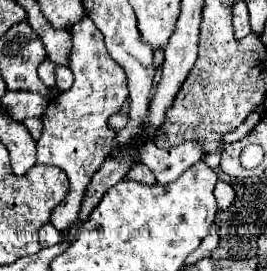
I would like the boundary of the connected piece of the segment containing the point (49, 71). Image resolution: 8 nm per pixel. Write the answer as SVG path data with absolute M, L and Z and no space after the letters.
M48 58L38 66L38 76L40 76L40 80L42 80L48 88L52 88L52 86L56 84L56 74L54 74L54 70L56 70L56 64L54 64L52 60L48 60Z

